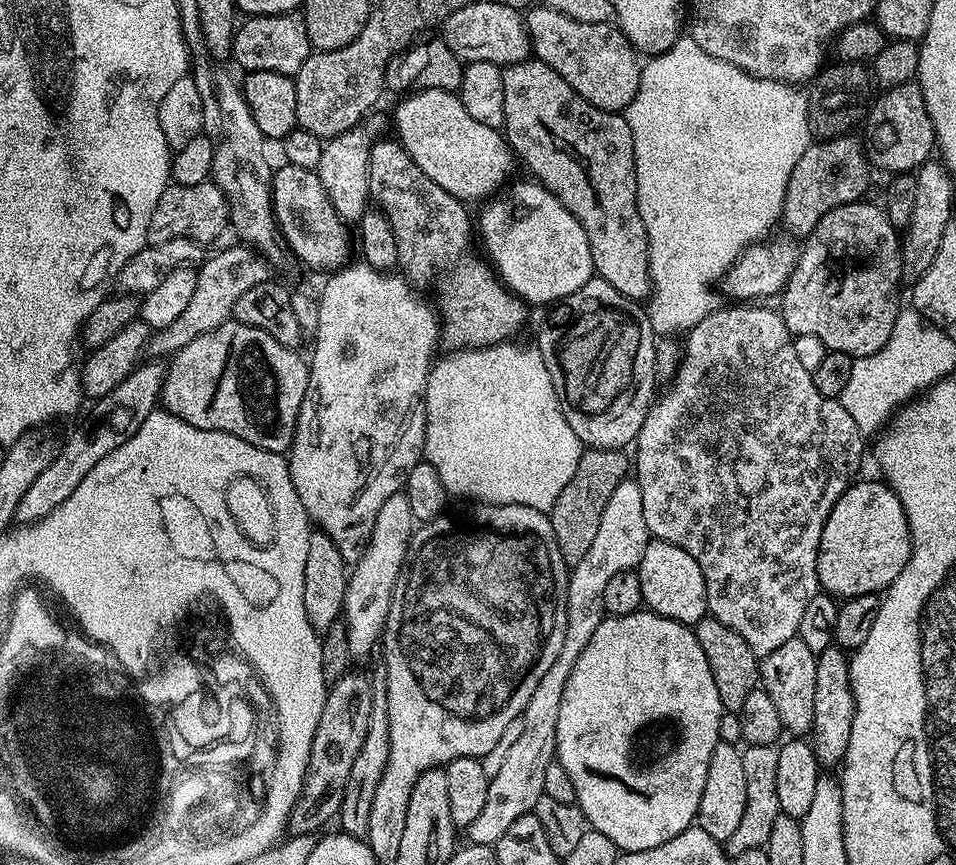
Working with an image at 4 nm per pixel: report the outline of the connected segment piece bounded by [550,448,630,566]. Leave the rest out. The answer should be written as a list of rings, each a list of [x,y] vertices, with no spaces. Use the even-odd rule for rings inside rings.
[[[615,448],[581,451],[574,478],[566,482],[566,490],[562,490],[562,494],[558,494],[558,502],[554,502],[550,513],[554,538],[558,538],[558,550],[562,550],[562,558],[569,566],[582,562],[586,550],[590,550],[598,534],[598,522],[602,522],[602,510],[606,510],[606,502],[610,502],[610,494],[614,494],[614,489],[629,475],[630,460],[624,455],[623,451]]]

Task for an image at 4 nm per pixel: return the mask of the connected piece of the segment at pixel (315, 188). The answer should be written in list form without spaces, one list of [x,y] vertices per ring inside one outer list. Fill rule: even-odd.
[[[287,162],[281,165],[272,173],[272,213],[289,253],[323,274],[345,267],[352,248],[354,252],[354,240],[348,237],[349,225],[334,210],[318,174]]]

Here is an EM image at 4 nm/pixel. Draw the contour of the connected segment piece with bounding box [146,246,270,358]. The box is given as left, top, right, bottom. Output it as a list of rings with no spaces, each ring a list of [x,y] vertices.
[[[251,247],[224,248],[207,257],[199,265],[194,282],[194,294],[186,306],[186,311],[170,326],[155,329],[148,337],[147,355],[152,358],[171,358],[182,346],[194,342],[194,338],[202,338],[210,330],[222,326],[233,319],[234,302],[246,294],[246,290],[254,290],[254,286],[269,283],[270,265],[263,256],[257,254]]]

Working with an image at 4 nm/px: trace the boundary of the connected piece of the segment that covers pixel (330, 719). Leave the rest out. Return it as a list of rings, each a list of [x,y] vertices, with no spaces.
[[[350,670],[338,678],[328,689],[328,700],[322,706],[322,718],[318,718],[318,730],[314,730],[314,742],[310,750],[308,773],[298,802],[288,816],[287,831],[294,836],[316,834],[316,831],[335,817],[342,806],[344,787],[350,778],[354,760],[366,742],[366,730],[370,726],[372,705],[372,681],[366,675]]]

